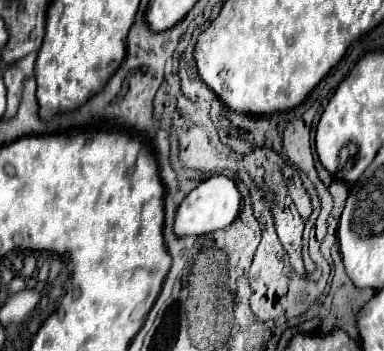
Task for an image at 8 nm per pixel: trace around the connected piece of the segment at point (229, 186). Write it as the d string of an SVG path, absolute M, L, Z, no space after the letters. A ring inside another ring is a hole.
M222 175L210 177L210 179L202 181L194 191L190 191L184 197L184 201L180 203L176 221L174 221L174 233L178 237L188 237L188 235L208 235L212 231L226 229L238 217L240 201L242 201L240 191L232 179L222 177Z

